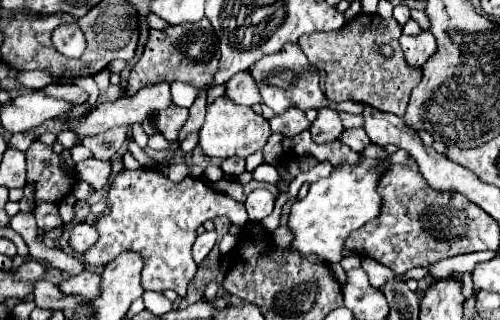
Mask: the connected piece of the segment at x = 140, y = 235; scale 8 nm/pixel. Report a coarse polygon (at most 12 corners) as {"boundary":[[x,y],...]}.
{"boundary":[[123,169],[85,265],[145,259],[143,287],[181,299],[203,221],[243,203],[185,177]]}

